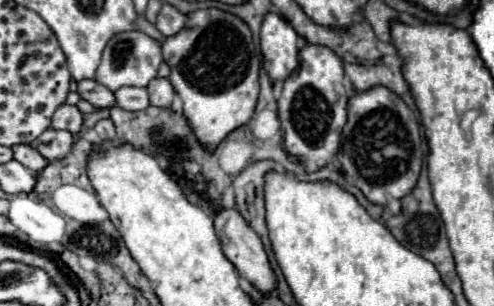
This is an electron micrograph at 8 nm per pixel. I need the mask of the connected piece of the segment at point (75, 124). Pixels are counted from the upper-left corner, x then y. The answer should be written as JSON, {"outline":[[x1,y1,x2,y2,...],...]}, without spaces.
{"outline":[[62,105,56,109,52,117,52,129,66,129,72,135,76,135,82,129,82,121,84,121,84,115,76,105]]}

